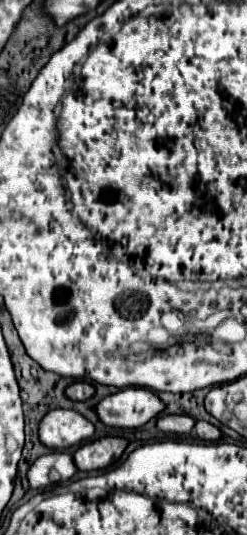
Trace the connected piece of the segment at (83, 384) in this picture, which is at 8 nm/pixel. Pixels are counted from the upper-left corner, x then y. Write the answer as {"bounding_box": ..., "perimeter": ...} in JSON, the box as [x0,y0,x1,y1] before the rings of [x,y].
{"bounding_box":[65,381,95,401],"perimeter":[[[77,381],[77,383],[71,383],[65,391],[65,395],[71,399],[71,401],[85,401],[89,399],[91,395],[95,393],[95,387],[87,381]]]}

